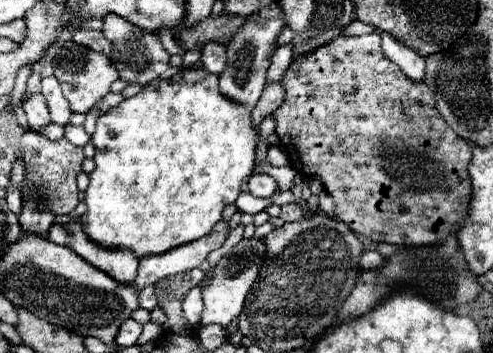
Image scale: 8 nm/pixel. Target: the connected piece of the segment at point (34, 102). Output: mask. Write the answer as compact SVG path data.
M33 95L27 101L23 101L23 109L25 109L25 115L27 115L33 131L41 131L43 127L47 127L51 123L49 109L47 109L43 95Z

